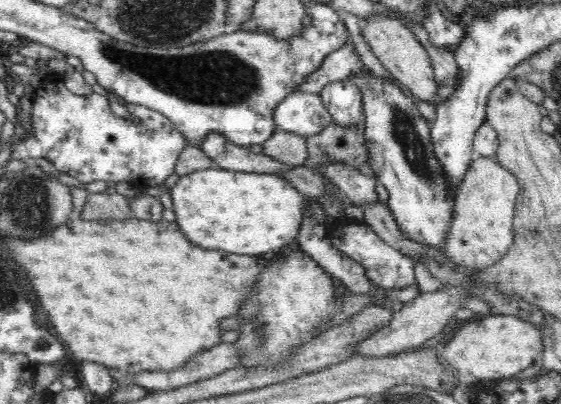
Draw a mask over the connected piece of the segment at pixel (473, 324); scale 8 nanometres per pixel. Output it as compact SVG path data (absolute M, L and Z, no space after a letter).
M491 314L469 319L457 325L441 343L436 353L445 368L451 368L455 376L470 381L502 380L523 369L540 363L544 353L544 330L512 315Z

